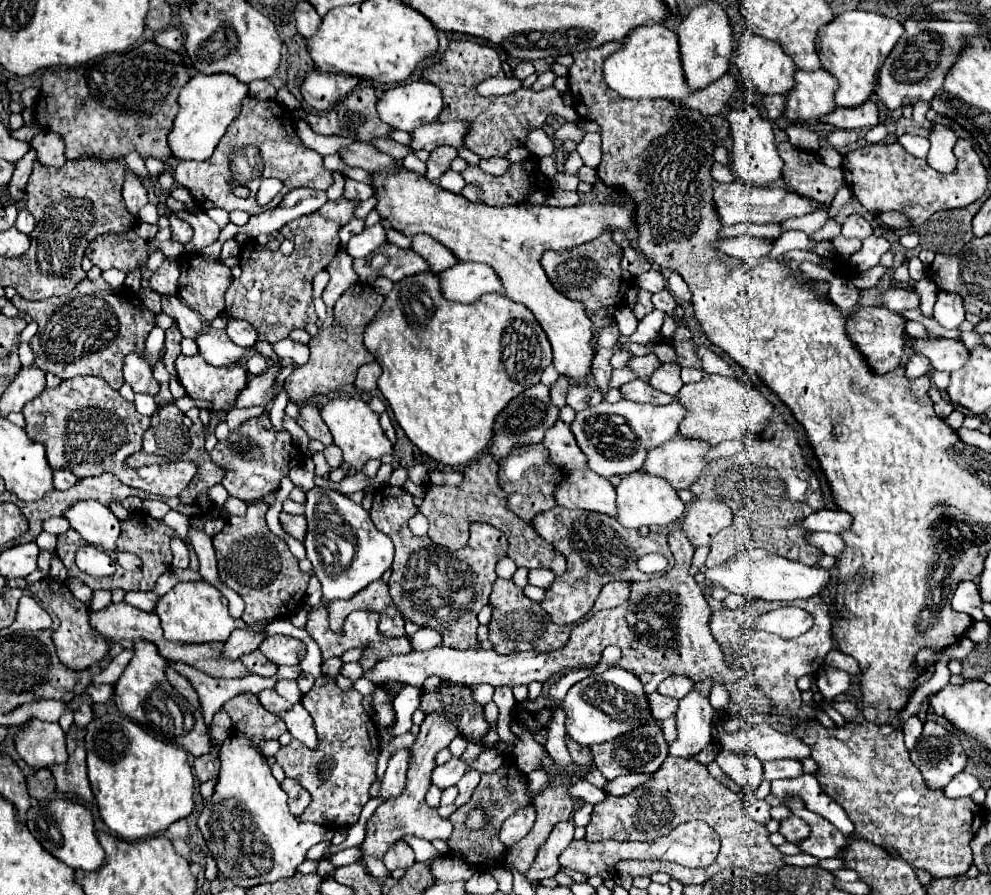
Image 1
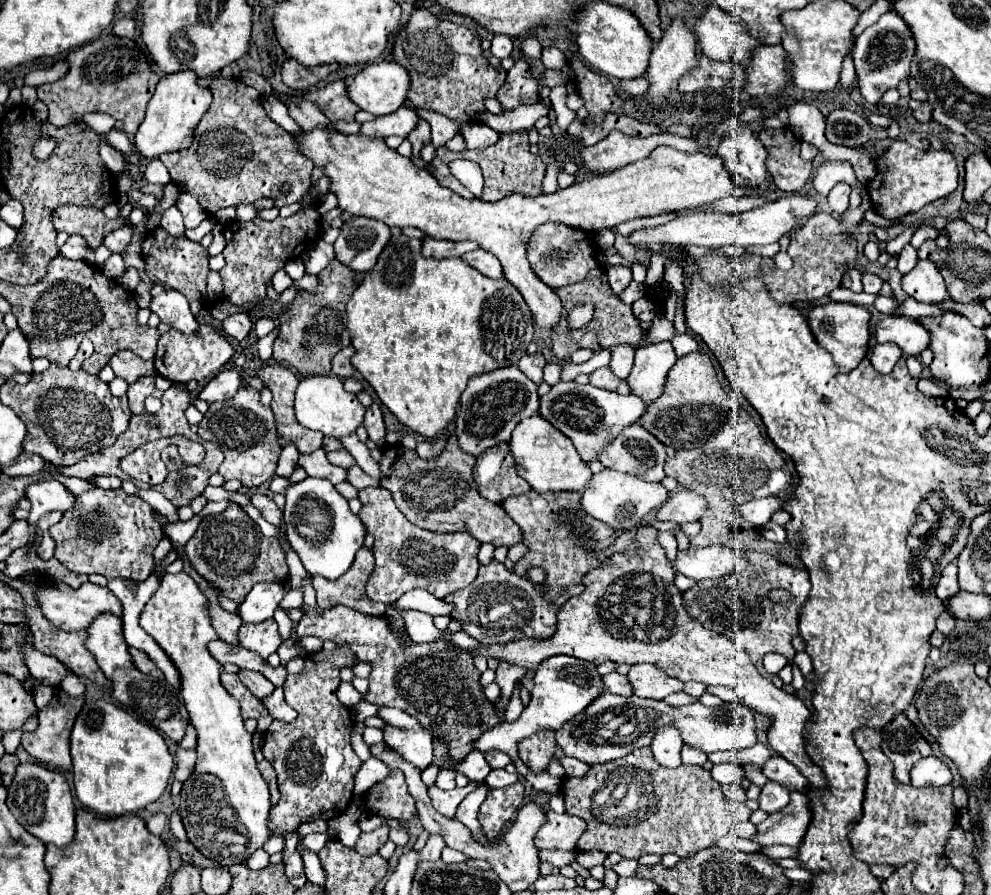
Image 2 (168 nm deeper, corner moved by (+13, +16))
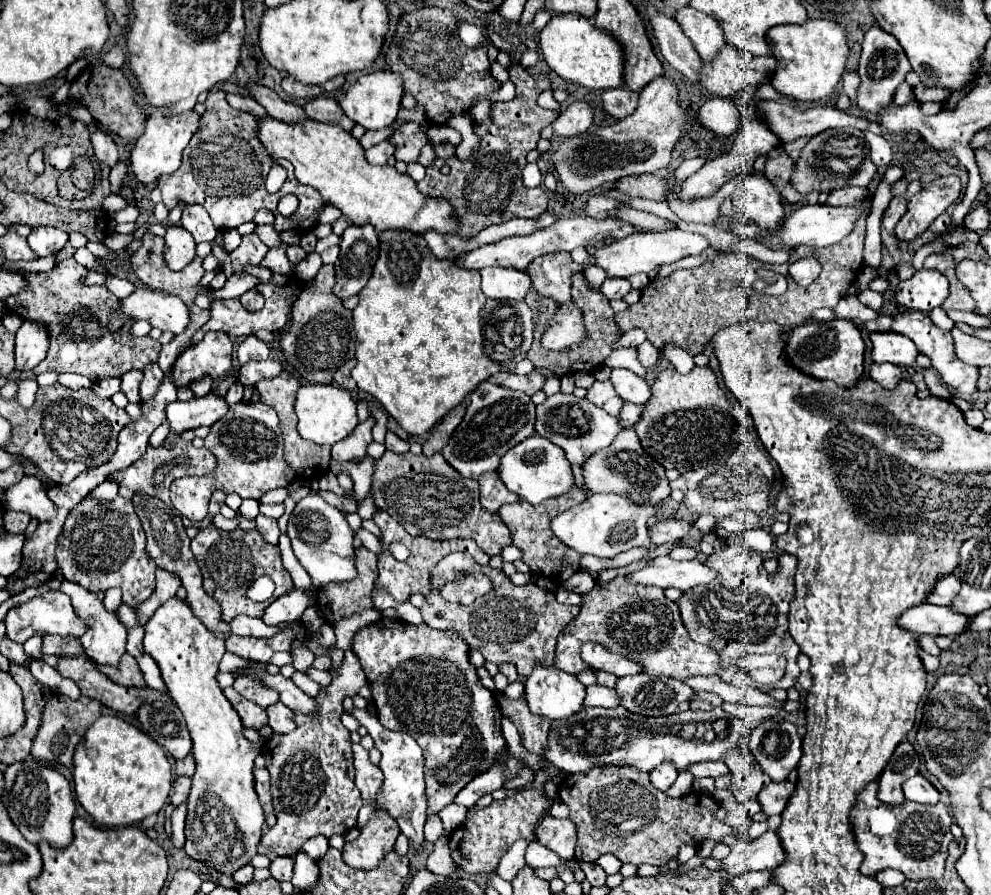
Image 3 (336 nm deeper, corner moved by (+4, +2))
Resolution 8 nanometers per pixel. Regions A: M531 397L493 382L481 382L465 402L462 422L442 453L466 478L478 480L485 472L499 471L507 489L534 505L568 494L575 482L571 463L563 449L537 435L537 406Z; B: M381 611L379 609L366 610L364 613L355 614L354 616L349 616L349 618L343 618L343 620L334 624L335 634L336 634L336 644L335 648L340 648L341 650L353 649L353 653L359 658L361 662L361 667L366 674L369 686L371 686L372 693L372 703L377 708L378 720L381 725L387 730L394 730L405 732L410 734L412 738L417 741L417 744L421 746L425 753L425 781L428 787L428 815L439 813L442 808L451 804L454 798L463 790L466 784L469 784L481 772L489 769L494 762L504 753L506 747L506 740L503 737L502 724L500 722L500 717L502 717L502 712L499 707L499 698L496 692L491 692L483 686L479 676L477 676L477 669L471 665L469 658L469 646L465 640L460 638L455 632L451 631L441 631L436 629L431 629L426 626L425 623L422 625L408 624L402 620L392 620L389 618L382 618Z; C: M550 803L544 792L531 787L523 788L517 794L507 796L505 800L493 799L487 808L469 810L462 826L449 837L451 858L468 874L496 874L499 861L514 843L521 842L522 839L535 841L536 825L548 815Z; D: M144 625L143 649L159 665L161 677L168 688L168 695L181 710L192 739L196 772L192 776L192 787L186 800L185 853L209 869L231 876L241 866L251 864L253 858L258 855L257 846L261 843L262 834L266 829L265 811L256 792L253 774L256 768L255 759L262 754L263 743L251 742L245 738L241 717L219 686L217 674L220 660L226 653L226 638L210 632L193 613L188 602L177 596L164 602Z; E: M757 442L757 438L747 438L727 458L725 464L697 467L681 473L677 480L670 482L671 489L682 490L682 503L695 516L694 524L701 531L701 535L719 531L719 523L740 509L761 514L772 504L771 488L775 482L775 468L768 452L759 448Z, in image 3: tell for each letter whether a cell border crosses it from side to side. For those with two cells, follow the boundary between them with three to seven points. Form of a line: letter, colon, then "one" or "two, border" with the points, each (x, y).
A: two, border (536, 433), (513, 445), (500, 458), (498, 470)
B: two, border (381, 618), (368, 625), (364, 625), (352, 636), (352, 648)
C: one
D: one
E: two, border (695, 516), (701, 514), (711, 515), (715, 519), (713, 524), (715, 529)

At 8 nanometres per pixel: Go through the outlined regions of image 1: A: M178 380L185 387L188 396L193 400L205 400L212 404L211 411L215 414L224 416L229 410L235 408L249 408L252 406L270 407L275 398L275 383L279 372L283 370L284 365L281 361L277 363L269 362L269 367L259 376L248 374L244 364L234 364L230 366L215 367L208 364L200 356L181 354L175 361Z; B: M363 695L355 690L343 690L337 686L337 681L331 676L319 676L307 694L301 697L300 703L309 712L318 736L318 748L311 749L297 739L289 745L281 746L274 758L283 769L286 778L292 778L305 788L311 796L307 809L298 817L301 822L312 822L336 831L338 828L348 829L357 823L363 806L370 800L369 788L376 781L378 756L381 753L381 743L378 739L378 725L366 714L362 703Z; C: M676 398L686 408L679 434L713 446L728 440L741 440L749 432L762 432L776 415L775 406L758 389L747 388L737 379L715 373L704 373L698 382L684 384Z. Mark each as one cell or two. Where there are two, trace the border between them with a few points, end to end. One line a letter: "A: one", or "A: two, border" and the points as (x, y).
A: two, border (249, 375), (245, 386), (236, 395), (235, 407)
B: one
C: one

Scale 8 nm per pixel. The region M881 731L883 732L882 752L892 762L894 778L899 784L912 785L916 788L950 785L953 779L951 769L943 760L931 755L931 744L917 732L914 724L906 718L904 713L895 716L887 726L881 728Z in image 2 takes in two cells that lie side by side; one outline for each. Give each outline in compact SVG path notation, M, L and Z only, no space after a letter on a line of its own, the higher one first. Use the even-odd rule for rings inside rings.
M898 714L881 728L883 740L882 752L892 762L894 778L899 784L910 785L909 772L918 760L931 756L932 747L924 737L917 732L914 724L905 714Z
M933 755L918 760L909 772L910 785L916 788L945 786L952 782L952 772L943 760Z

